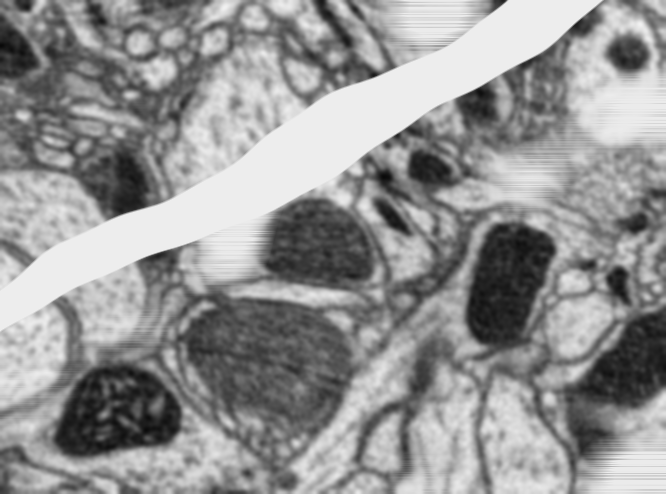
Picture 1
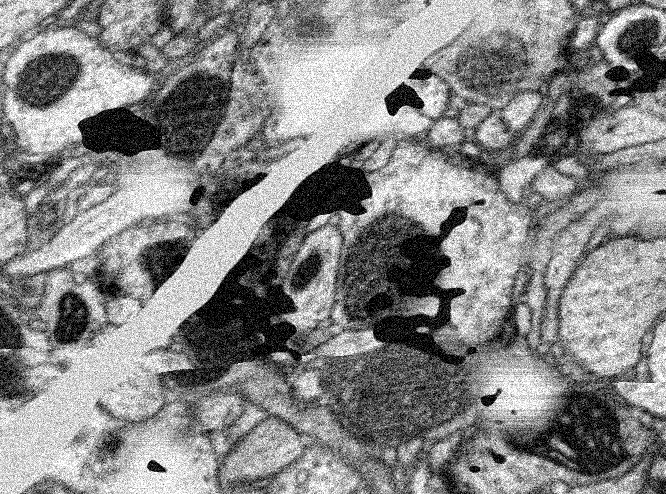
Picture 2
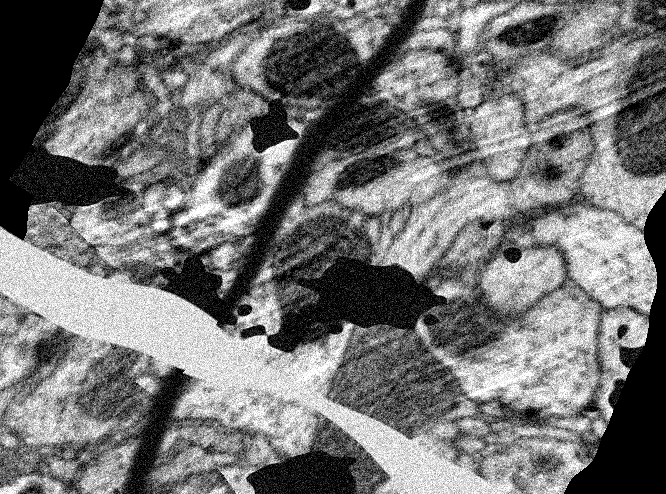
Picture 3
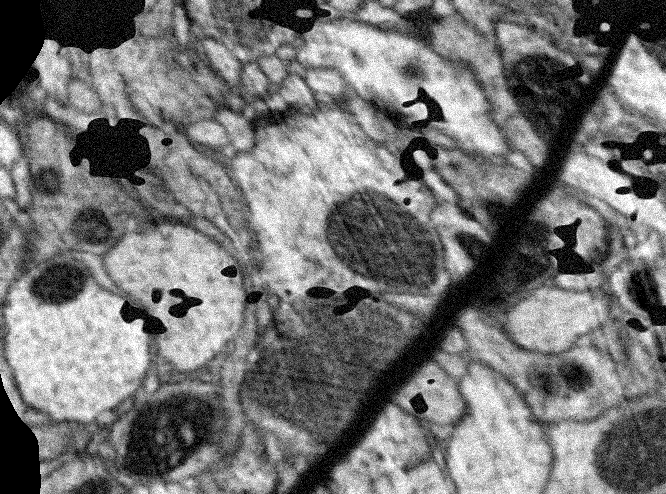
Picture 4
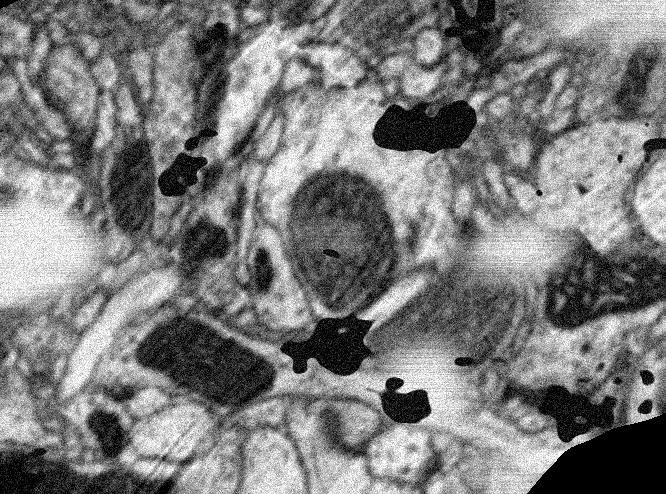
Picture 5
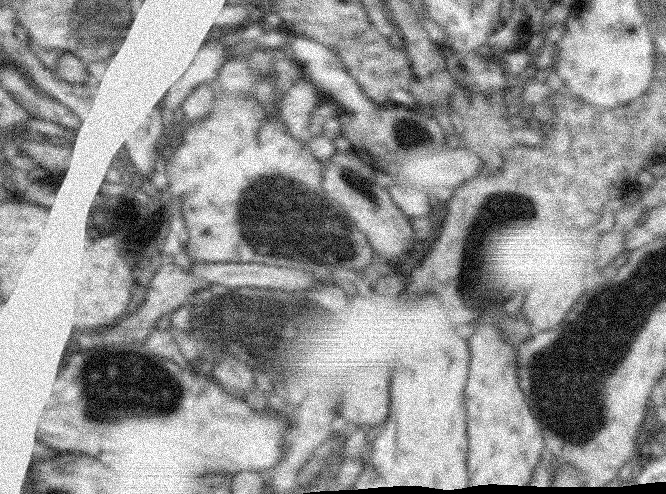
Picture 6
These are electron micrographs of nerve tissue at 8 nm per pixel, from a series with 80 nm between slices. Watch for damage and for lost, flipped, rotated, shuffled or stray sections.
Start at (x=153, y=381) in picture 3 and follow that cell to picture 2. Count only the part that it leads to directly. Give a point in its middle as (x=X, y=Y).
(x=515, y=116)

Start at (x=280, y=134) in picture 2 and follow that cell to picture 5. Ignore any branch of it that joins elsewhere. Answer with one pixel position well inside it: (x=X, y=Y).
(x=245, y=82)

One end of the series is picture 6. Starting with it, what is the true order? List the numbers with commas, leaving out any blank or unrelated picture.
6, 1, 5, 2, 4, 3

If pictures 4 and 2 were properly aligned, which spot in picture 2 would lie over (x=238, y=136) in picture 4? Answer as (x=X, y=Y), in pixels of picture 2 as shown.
(x=515, y=183)

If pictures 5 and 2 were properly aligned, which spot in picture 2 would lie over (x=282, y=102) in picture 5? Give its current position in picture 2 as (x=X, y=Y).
(x=392, y=137)

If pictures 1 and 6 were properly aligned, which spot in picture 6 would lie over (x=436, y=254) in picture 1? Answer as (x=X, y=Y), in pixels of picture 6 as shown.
(x=419, y=232)

